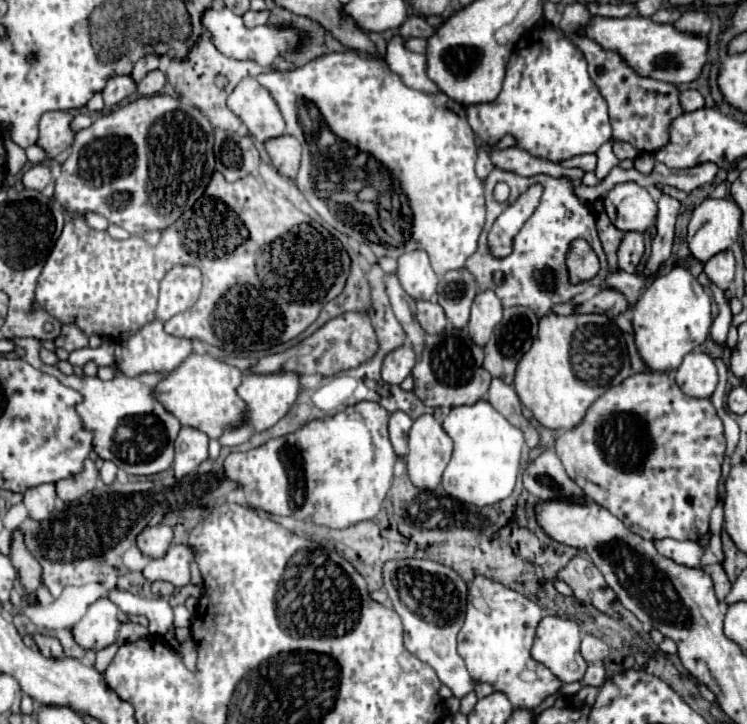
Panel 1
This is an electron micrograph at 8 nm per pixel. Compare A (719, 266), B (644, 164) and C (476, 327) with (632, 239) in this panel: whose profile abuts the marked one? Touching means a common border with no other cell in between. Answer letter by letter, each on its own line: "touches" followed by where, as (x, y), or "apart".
A: apart
B: apart
C: apart

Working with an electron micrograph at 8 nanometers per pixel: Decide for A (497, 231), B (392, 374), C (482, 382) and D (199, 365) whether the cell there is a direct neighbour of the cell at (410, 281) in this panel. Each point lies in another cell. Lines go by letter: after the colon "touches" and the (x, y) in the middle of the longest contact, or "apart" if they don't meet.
A: apart
B: apart
C: touches (401, 286)
D: apart

